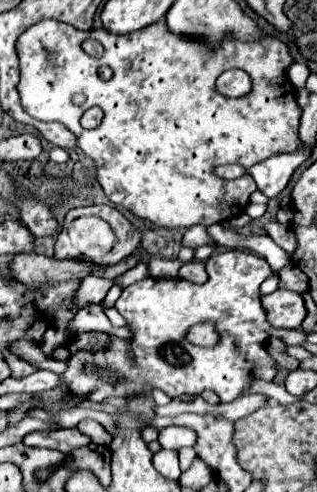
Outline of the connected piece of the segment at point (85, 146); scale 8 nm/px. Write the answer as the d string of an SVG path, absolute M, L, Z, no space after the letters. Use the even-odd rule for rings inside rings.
M41 21L33 27L29 27L17 41L17 55L19 55L19 73L21 73L21 81L19 81L19 95L21 95L21 103L23 103L23 109L33 115L35 119L39 121L59 121L63 125L67 125L75 135L77 135L77 145L79 149L83 149L97 165L97 179L105 191L105 195L119 207L125 207L127 211L131 211L133 215L137 217L143 217L159 227L167 227L167 229L187 229L191 227L189 221L197 221L199 225L215 225L215 223L221 223L221 221L227 221L227 219L235 219L239 217L241 213L245 213L245 207L249 205L249 195L253 191L257 191L257 185L253 181L253 177L249 173L245 173L243 177L235 179L235 181L225 181L221 177L217 177L213 171L215 167L219 165L227 165L227 163L239 163L243 165L245 169L253 167L255 163L271 157L273 153L287 153L287 151L293 151L299 147L299 137L297 137L297 125L299 125L299 115L301 115L301 109L297 109L297 101L295 101L295 87L291 85L291 81L287 79L287 65L293 63L291 55L289 55L289 49L287 45L277 39L277 37L269 37L269 35L263 35L263 39L259 43L241 43L241 41L231 41L229 45L221 45L221 49L217 49L217 53L213 53L213 57L205 57L205 53L201 53L201 49L197 49L197 45L189 45L189 41L185 41L185 37L173 37L173 33L169 33L165 29L165 21L157 21L153 25L149 25L147 29L141 29L141 31L135 31L135 33L127 33L127 35L109 35L105 29L97 29L97 31L77 31L73 25L69 23L61 23L61 21ZM85 39L97 39L103 47L105 47L105 55L101 59L95 59L95 57L89 57L83 49L81 49L81 43ZM101 65L109 65L113 69L113 77L109 81L103 81L99 75L97 75L97 69ZM227 69L243 69L251 81L253 81L253 87L247 95L243 97L225 97L217 91L215 87L215 79L227 71ZM93 105L99 105L105 113L103 121L99 127L95 129L83 129L79 125L79 119L81 115L93 107ZM231 135L269 135L269 139L239 139L239 137L231 137Z

